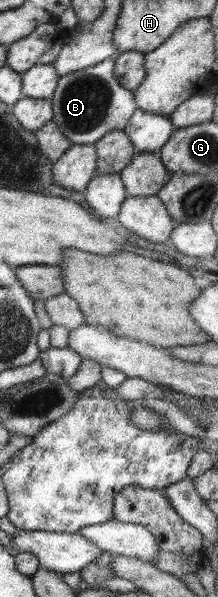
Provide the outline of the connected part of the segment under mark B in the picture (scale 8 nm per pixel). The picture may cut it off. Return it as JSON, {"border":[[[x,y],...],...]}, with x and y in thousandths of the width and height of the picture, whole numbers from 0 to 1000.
{"border":[[[509,94],[445,107],[271,129],[229,169],[239,171],[234,204],[248,204],[298,231],[330,241],[431,241],[482,223],[560,219],[624,183],[610,156],[523,131],[523,101]]]}

